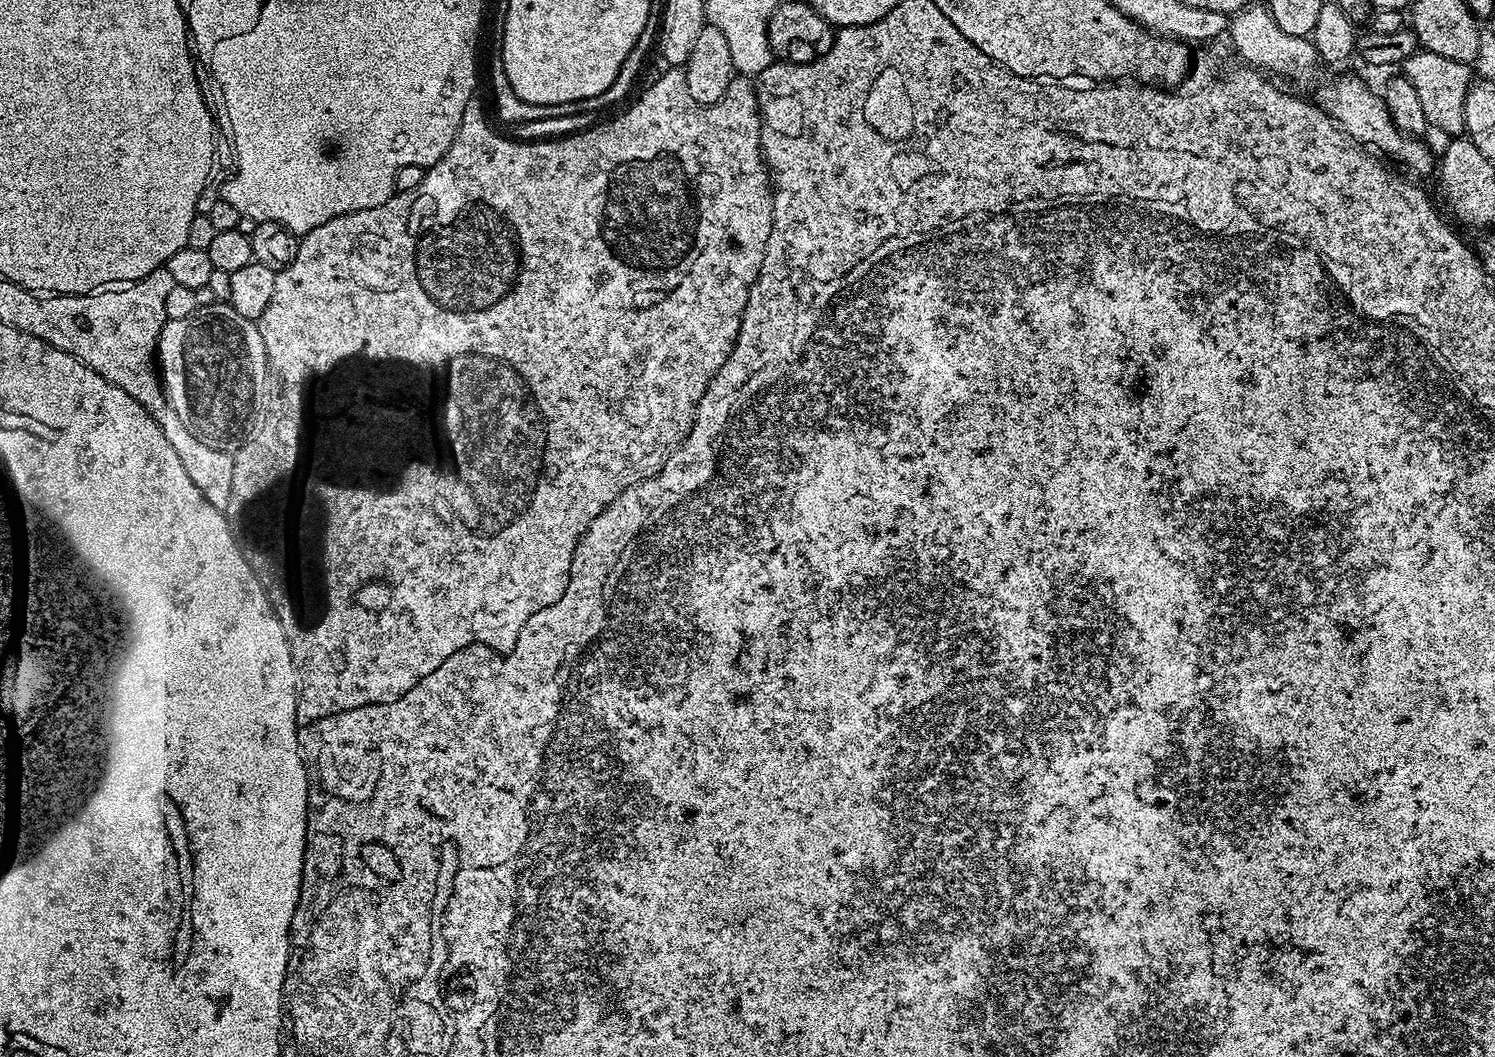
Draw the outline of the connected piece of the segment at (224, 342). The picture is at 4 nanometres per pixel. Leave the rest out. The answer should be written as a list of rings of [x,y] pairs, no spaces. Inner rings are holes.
[[[226,302],[202,305],[194,310],[194,314],[190,314],[190,318],[167,319],[164,321],[164,329],[160,331],[158,368],[162,373],[164,394],[168,397],[169,404],[176,406],[176,412],[179,413],[179,421],[184,420],[186,430],[190,434],[194,434],[194,438],[198,438],[198,442],[202,442],[206,446],[214,446],[217,450],[224,450],[224,447],[226,447],[227,444],[233,443],[232,445],[235,445],[237,441],[241,439],[242,433],[245,431],[246,425],[249,423],[250,417],[254,412],[254,407],[252,408],[252,399],[256,396],[256,387],[259,386],[260,380],[262,384],[262,381],[265,379],[267,366],[268,359],[266,358],[266,346],[262,342],[262,334],[260,333],[257,321],[242,318],[242,314],[238,314],[238,310],[234,310]]]

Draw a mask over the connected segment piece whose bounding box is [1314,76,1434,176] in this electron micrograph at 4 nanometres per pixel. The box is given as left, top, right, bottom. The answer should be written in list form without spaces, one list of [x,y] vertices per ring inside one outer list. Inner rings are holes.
[[[1340,77],[1336,82],[1318,89],[1316,96],[1314,95],[1314,100],[1326,115],[1332,117],[1338,125],[1339,131],[1341,128],[1345,132],[1343,135],[1349,141],[1360,146],[1373,144],[1377,148],[1377,150],[1375,149],[1377,153],[1385,152],[1386,155],[1401,160],[1410,171],[1417,172],[1420,176],[1428,176],[1431,172],[1433,175],[1434,152],[1432,156],[1431,150],[1423,144],[1425,142],[1423,139],[1408,136],[1405,132],[1396,128],[1384,105],[1383,95],[1379,91],[1371,92],[1358,77]]]

